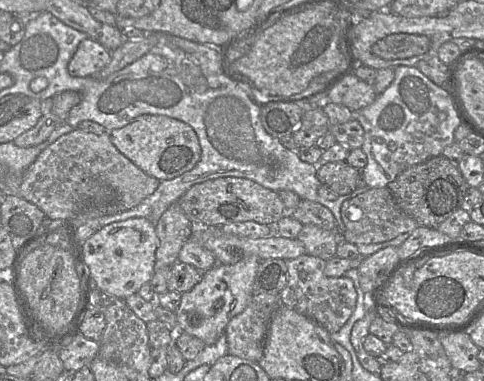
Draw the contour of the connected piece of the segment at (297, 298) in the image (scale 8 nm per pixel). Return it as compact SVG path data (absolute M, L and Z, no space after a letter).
M308 254L285 262L288 282L279 293L281 304L315 321L330 334L339 331L355 310L357 293L353 281L346 276L326 276L326 260Z

